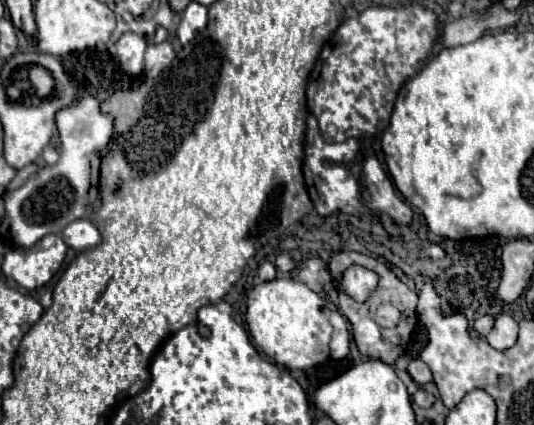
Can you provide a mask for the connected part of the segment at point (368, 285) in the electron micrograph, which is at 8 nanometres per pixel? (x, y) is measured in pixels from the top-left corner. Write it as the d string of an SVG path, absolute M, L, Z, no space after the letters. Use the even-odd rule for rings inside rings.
M358 265L344 271L344 275L340 279L342 289L358 301L368 299L368 295L374 291L376 283L378 283L378 277L372 271L364 269L364 267L358 267Z

